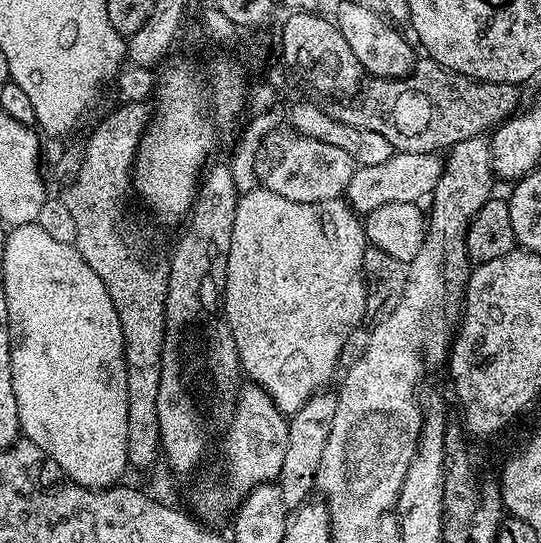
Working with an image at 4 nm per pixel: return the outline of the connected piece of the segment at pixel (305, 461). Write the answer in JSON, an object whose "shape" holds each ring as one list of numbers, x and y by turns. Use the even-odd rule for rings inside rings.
{"shape":[[321,391,314,394,298,411,288,417,288,438,286,439,286,455,282,458,282,471,278,484,282,491,282,503,292,511,309,500,316,481,318,463,322,461,322,450,326,447,326,439,330,439,330,423,334,423,334,407,336,393]]}

